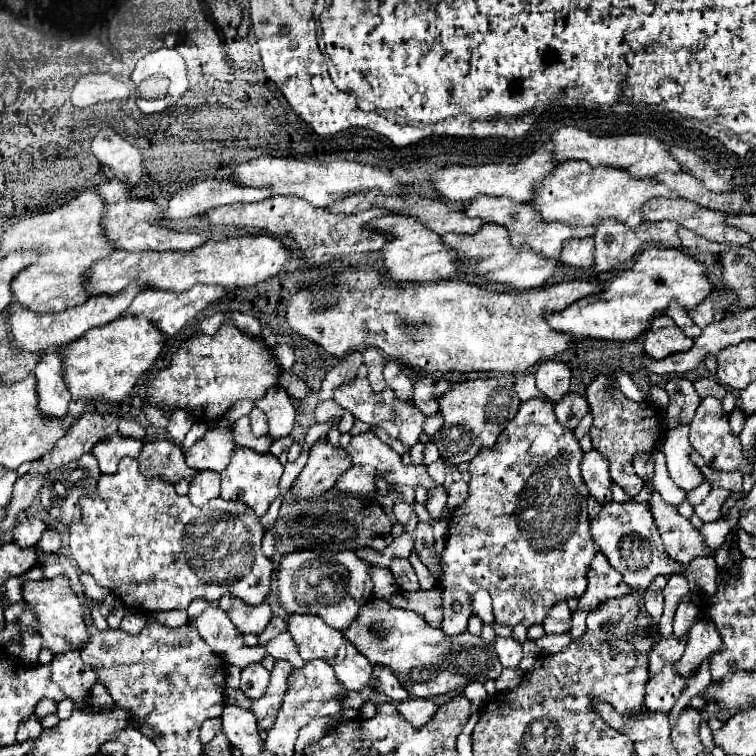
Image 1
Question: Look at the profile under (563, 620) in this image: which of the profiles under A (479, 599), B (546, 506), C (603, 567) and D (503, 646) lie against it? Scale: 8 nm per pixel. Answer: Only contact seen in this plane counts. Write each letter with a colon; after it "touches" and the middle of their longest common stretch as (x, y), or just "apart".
A: apart
B: touches (552, 607)
C: touches (571, 621)
D: apart

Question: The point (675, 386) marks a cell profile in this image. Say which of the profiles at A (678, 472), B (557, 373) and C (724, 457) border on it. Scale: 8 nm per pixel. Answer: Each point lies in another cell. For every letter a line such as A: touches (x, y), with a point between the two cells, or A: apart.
A: touches (678, 425)
B: apart
C: touches (696, 410)

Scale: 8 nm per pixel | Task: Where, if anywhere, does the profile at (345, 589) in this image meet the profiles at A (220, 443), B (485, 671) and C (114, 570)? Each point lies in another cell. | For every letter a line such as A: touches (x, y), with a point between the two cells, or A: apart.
A: apart
B: touches (357, 614)
C: touches (275, 574)

